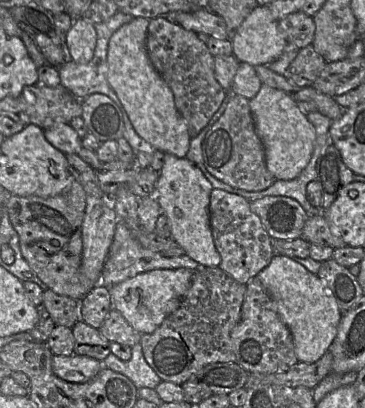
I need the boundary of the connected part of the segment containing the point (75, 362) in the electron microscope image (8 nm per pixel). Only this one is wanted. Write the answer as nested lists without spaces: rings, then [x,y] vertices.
[[[53,355],[52,370],[56,376],[71,383],[85,383],[94,378],[103,368],[102,361],[94,358],[71,355]]]

